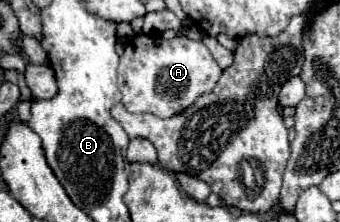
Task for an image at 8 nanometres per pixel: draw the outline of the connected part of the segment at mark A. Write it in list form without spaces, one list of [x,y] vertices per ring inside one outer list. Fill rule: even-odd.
[[[140,34],[126,44],[124,54],[120,56],[118,88],[128,112],[150,112],[158,118],[172,118],[192,106],[200,94],[210,92],[220,74],[222,68],[202,42],[184,36],[164,40],[160,36]]]

